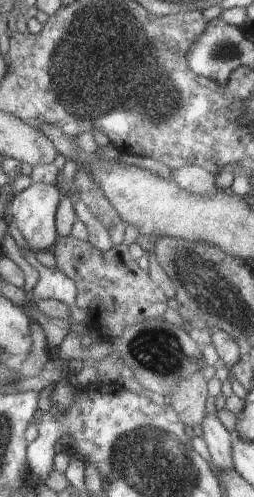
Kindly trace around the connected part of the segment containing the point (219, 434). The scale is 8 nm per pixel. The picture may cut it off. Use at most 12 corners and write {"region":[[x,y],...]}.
{"region":[[205,412],[201,438],[218,470],[234,469],[230,432]]}

